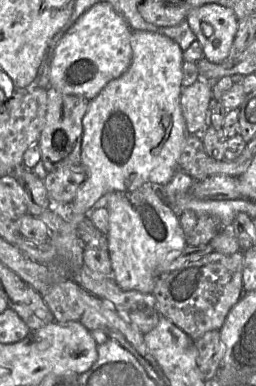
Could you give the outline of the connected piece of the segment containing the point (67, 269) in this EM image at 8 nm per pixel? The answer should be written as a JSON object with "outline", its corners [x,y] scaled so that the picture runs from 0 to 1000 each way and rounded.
{"outline":[[[520,78],[508,111],[516,155],[500,179],[469,199],[422,212],[383,246],[352,259],[320,311],[313,402],[336,461],[309,482],[289,518],[246,534],[258,570],[246,598],[219,619],[191,622],[223,653],[219,674],[184,684],[215,731],[281,723],[285,707],[324,692],[332,630],[313,619],[301,588],[332,562],[352,562],[367,528],[406,503],[516,495],[559,477],[594,477],[621,487],[656,474],[695,440],[695,415],[738,347],[703,269],[719,132],[688,106],[613,83]]]}

